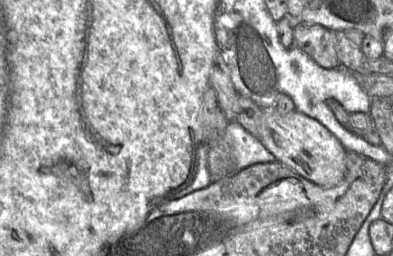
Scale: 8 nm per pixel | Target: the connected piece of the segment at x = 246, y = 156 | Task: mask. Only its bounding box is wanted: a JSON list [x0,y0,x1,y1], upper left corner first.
[208,120,276,181]

